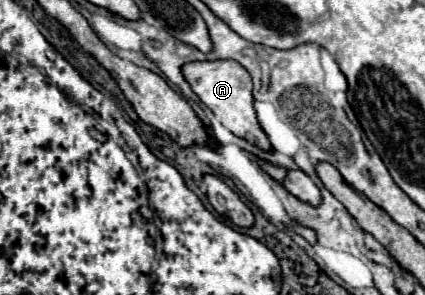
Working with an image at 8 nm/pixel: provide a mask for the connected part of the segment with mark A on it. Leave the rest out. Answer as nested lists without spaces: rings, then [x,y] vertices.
[[[198,60],[198,62],[188,62],[182,66],[182,74],[186,78],[186,82],[190,84],[190,88],[194,90],[194,94],[202,100],[202,104],[206,104],[212,114],[236,136],[248,140],[250,144],[262,148],[262,150],[272,150],[258,118],[256,118],[256,110],[254,110],[254,98],[252,98],[252,78],[250,74],[234,60],[214,60],[214,62],[206,62],[206,60]]]

